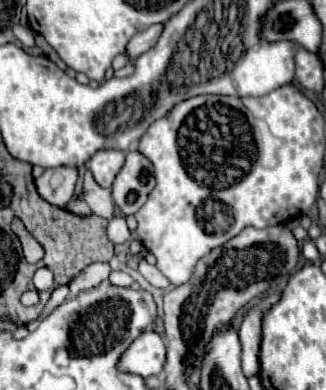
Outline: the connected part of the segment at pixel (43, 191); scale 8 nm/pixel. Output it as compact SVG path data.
M73 167L45 169L45 173L35 179L39 195L51 205L57 205L61 209L67 209L67 203L73 197L75 183L77 183L77 169Z

